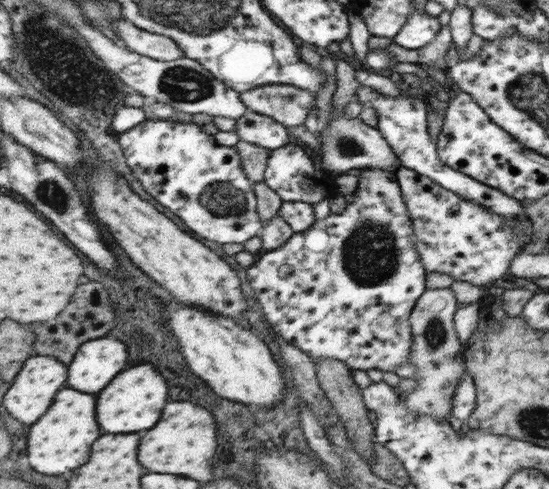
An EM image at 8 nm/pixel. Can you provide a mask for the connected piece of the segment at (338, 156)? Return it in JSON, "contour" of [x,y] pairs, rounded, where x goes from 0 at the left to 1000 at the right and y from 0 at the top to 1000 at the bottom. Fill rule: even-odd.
{"contour":[[[647,143],[636,147],[636,160],[612,164],[612,182],[603,198],[603,237],[588,256],[583,270],[583,319],[585,339],[601,354],[621,358],[623,354],[643,354],[661,346],[698,346],[723,350],[727,331],[718,311],[685,262],[665,256],[654,241],[628,241],[625,223],[643,204],[647,182],[654,170],[647,166]]]}

